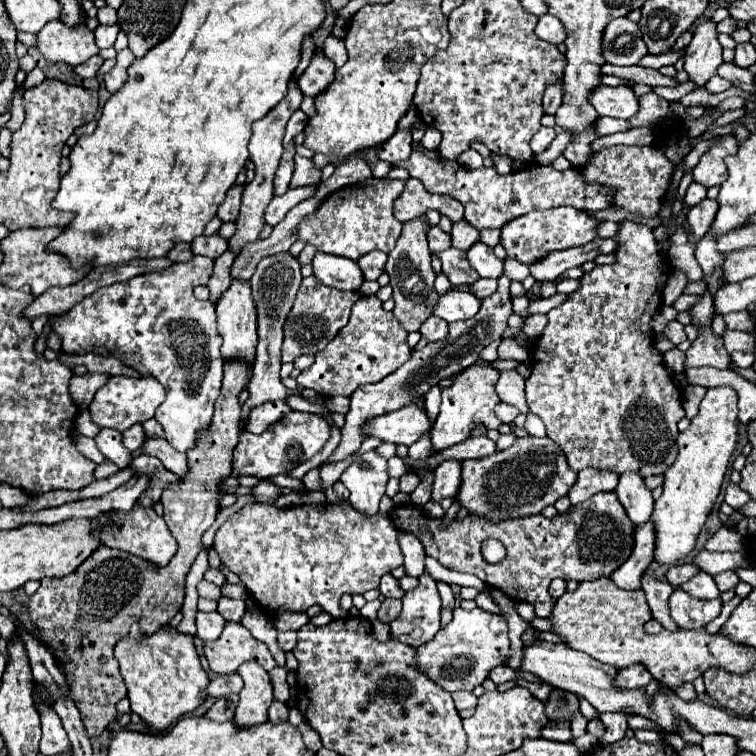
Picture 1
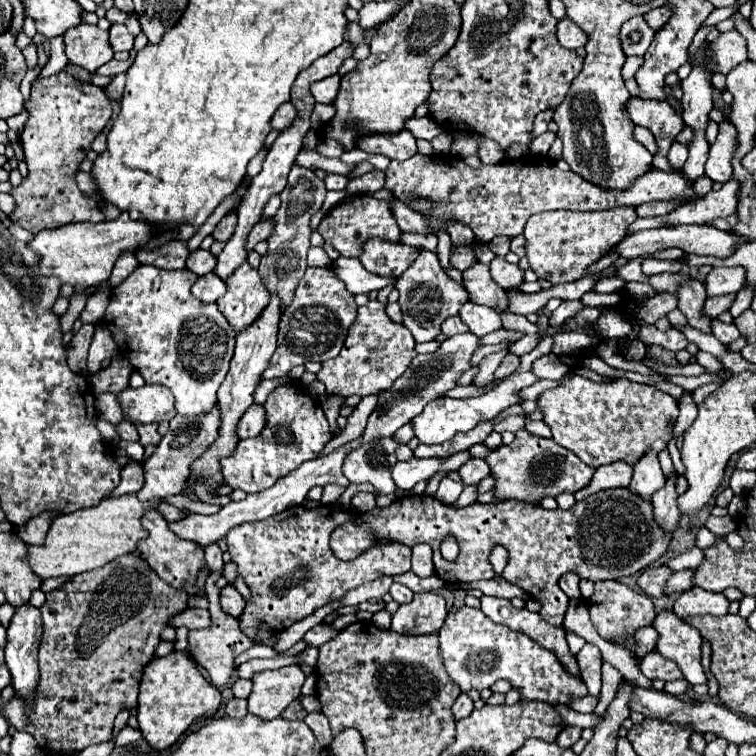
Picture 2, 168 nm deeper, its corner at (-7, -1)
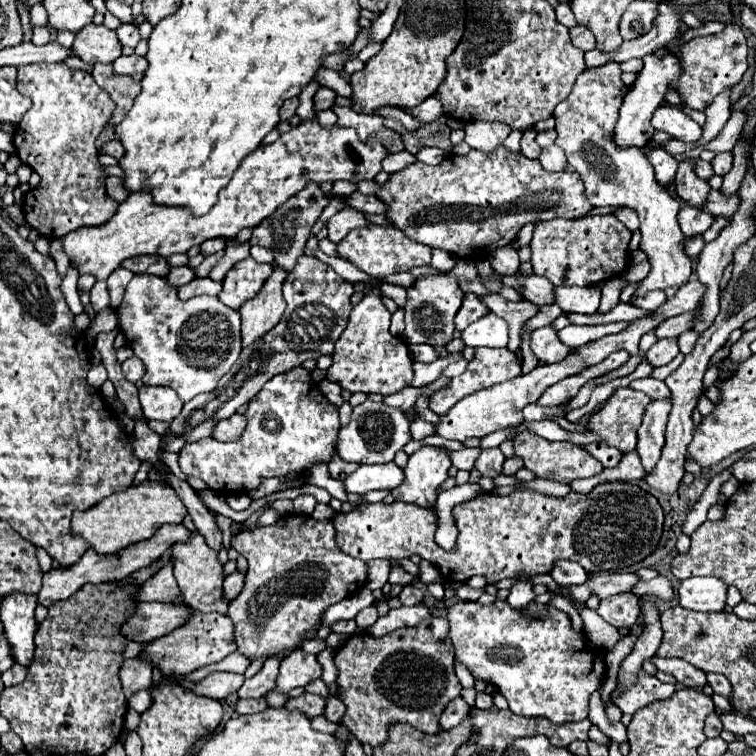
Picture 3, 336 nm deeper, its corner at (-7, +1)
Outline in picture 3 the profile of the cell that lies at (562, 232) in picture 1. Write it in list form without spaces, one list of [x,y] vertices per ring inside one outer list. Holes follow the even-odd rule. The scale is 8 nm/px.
[[[615,215],[539,221],[529,245],[533,273],[547,277],[553,285],[597,285],[627,269],[629,241],[631,231]]]

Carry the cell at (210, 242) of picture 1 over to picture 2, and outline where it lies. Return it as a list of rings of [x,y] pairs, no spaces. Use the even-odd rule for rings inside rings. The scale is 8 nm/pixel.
[[[197,249],[193,251],[189,257],[187,257],[187,269],[193,271],[195,275],[207,275],[215,269],[215,257],[209,253],[209,251],[203,251],[203,249]]]

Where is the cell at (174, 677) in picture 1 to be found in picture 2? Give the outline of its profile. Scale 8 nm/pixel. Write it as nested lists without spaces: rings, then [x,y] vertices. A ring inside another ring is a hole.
[[[175,651],[165,657],[151,659],[151,663],[143,669],[143,681],[139,687],[139,731],[151,749],[171,749],[197,719],[213,717],[219,709],[219,703],[221,693],[201,677],[199,667],[189,655],[185,655],[185,651]]]

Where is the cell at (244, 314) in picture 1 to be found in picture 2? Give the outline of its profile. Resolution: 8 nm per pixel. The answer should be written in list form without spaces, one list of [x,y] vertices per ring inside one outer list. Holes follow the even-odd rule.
[[[249,263],[235,269],[235,275],[225,281],[227,293],[217,299],[219,311],[227,317],[235,331],[251,325],[267,307],[271,293],[263,287],[259,273]]]

